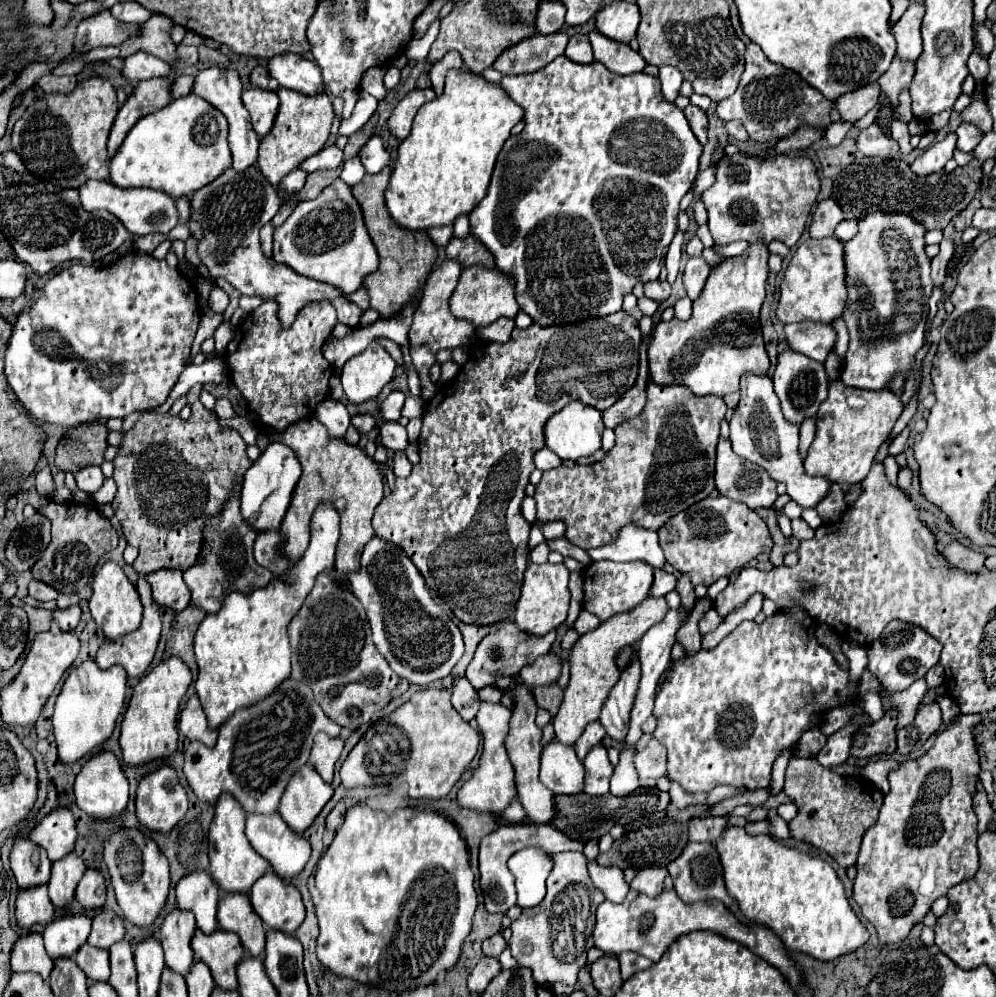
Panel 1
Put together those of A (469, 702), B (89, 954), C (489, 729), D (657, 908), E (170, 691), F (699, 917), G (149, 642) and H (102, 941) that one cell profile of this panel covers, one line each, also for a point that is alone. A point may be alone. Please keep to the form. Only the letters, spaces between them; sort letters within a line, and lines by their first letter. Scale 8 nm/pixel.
A
B
C
D F
E
G
H

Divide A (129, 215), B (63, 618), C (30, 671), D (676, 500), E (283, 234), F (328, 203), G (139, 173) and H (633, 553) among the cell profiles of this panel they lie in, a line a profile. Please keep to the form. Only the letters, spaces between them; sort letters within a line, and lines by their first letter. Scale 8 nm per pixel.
A
B
C
D
E F
G
H

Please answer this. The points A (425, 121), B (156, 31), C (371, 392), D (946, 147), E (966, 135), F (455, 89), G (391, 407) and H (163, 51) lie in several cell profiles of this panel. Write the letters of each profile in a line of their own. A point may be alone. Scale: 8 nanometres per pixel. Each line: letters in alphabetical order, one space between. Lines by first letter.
A F
B H
C
D
E
G

